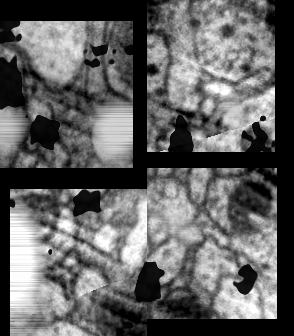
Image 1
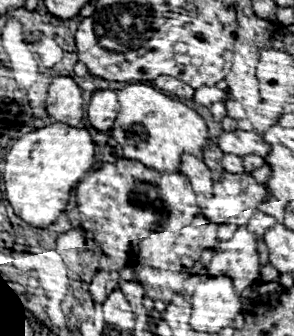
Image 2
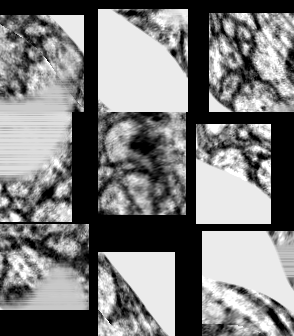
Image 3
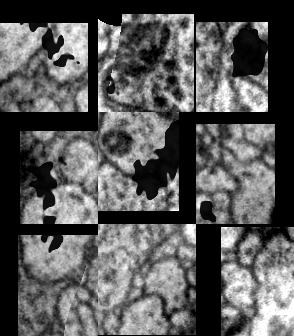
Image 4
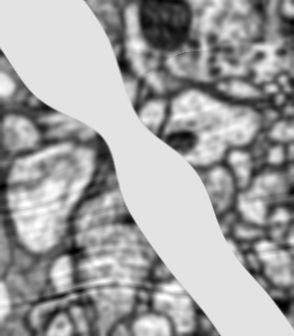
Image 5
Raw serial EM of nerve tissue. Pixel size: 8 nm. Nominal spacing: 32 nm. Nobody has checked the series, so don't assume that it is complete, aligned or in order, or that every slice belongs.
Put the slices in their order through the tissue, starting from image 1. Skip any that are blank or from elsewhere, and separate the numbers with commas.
1, 2, 3, 5, 4

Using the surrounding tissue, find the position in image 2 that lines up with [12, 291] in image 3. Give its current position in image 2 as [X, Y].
[127, 128]

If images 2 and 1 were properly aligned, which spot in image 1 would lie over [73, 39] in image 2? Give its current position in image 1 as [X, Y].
[80, 226]

